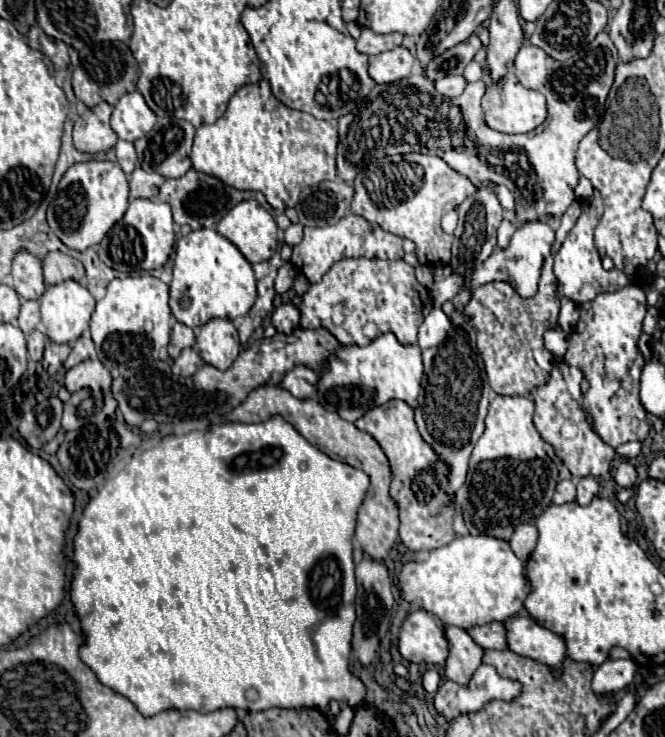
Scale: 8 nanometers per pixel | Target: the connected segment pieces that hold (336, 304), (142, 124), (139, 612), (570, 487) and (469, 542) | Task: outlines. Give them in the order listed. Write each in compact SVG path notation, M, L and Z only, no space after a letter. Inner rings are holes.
M347 258L331 266L319 284L311 284L303 294L301 326L303 328L327 328L343 346L357 344L367 346L381 334L393 332L401 344L417 344L417 330L427 314L425 302L431 302L429 290L421 286L415 278L415 268L405 260L379 260L379 258Z
M139 92L125 94L111 116L111 128L121 140L135 142L137 138L143 138L157 122L157 116L153 110L145 104L143 96Z
M273 416L271 420L259 424L229 422L213 426L213 430L199 428L181 436L175 436L170 431L170 425L161 424L158 432L163 433L163 438L161 435L144 436L142 446L133 454L131 462L113 478L109 478L83 510L73 550L77 570L71 582L71 600L87 638L79 650L81 660L97 674L101 684L129 698L143 716L155 716L169 708L197 712L243 708L249 712L259 712L275 706L307 706L327 710L331 700L345 702L353 708L357 708L361 702L367 702L363 682L349 672L349 656L351 630L355 622L353 602L357 592L352 538L357 510L363 504L365 492L369 488L369 476L363 470L357 470L345 462L337 462L311 446L281 416ZM251 688L259 698L249 700Z
M561 480L555 488L553 504L567 504L575 500L575 482L573 480Z
M459 536L447 546L431 550L427 560L407 562L399 572L397 586L405 602L419 602L445 626L463 630L513 618L531 590L525 578L525 562L513 554L505 540L493 536Z

